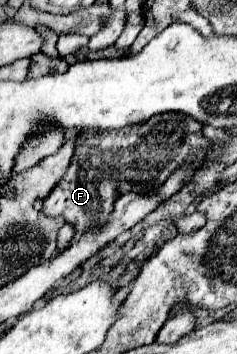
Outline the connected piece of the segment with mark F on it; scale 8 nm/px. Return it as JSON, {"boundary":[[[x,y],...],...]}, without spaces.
{"boundary":[[[166,112],[158,114],[142,124],[132,126],[132,138],[128,146],[118,148],[116,152],[102,154],[100,140],[102,132],[96,130],[82,130],[86,132],[86,140],[82,140],[74,152],[72,164],[66,176],[58,182],[48,198],[42,202],[42,214],[48,216],[62,216],[66,222],[76,226],[76,234],[90,226],[102,226],[112,212],[114,200],[124,192],[152,192],[156,190],[188,156],[194,148],[210,148],[212,142],[202,136],[202,124],[182,112]]]}

